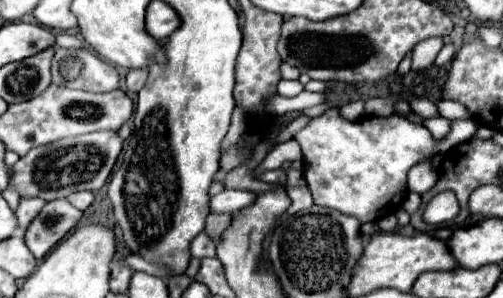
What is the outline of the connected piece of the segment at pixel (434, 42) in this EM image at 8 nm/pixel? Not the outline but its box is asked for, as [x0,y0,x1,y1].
[412,38,442,70]

